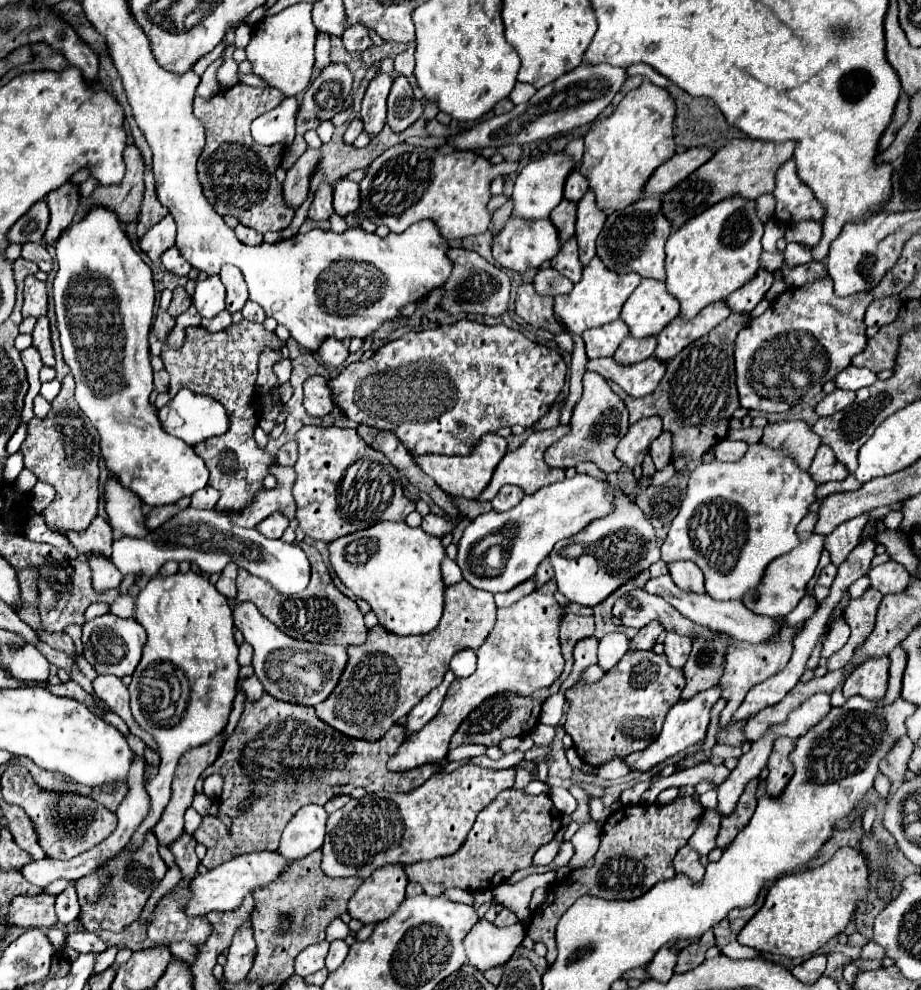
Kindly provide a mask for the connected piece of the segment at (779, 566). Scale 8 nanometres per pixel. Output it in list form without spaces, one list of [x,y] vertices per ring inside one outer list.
[[[810,512],[806,514],[806,518],[800,520],[798,524],[798,538],[800,544],[798,548],[790,550],[784,556],[778,556],[774,562],[770,562],[770,566],[766,568],[766,578],[762,580],[762,588],[758,588],[758,596],[756,598],[742,598],[742,602],[756,614],[764,614],[764,616],[772,616],[772,618],[784,618],[790,610],[796,608],[796,604],[800,602],[800,598],[806,594],[806,584],[810,582],[810,578],[814,576],[814,570],[818,566],[820,554],[824,550],[824,534],[816,534],[814,532],[814,524],[818,522],[818,514]]]

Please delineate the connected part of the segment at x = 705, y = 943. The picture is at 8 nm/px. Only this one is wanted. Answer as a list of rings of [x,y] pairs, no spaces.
[[[706,932],[700,942],[696,942],[694,946],[688,946],[686,950],[680,950],[678,954],[678,964],[676,964],[676,972],[682,974],[686,970],[692,970],[694,966],[698,966],[702,960],[704,960],[704,952],[714,946],[714,934],[712,932]]]

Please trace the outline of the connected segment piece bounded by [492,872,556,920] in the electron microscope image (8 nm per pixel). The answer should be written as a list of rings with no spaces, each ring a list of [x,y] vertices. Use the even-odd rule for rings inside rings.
[[[554,872],[536,874],[536,878],[528,878],[528,876],[526,876],[526,878],[520,880],[518,884],[506,884],[506,882],[502,882],[500,886],[496,886],[496,888],[492,890],[492,894],[494,894],[494,898],[496,898],[498,904],[510,908],[512,912],[518,914],[520,920],[524,920],[524,918],[530,914],[528,902],[530,902],[532,890],[538,888],[538,886],[548,888],[550,884],[554,884],[554,880],[556,880]]]

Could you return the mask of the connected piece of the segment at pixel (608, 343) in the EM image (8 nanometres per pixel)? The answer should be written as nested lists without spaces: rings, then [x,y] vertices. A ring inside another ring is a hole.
[[[620,318],[610,322],[610,324],[606,324],[606,326],[590,328],[590,330],[586,330],[582,334],[588,358],[612,356],[626,336],[628,336],[628,326]]]

